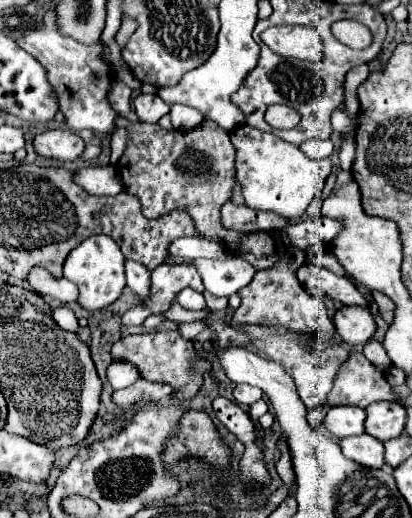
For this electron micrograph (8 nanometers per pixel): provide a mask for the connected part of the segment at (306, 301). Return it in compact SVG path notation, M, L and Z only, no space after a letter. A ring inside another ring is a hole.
M289 248L289 256L285 256L271 270L261 270L255 274L253 284L239 292L241 306L235 310L233 324L281 324L295 332L317 332L323 328L325 332L333 332L333 322L327 316L327 310L321 300L309 296L305 288L297 280L297 270L305 262L305 252L299 248Z

